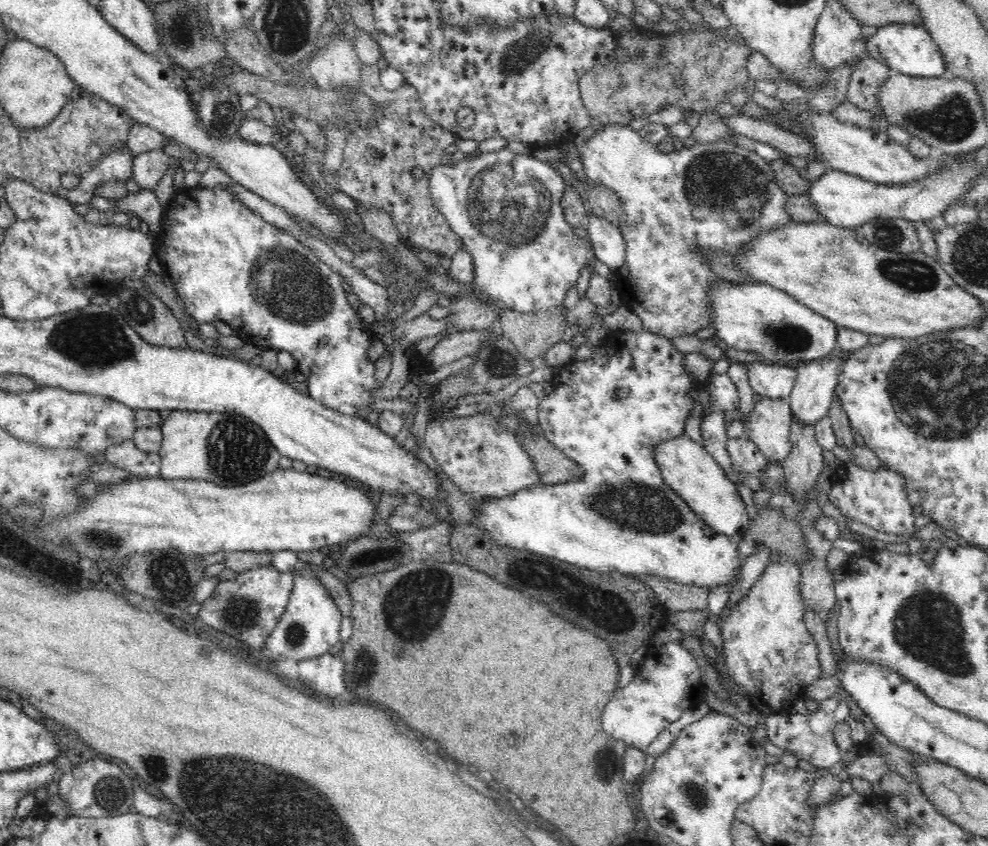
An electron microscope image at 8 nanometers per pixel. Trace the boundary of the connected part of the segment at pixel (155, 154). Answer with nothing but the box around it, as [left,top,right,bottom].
[132,150,170,190]

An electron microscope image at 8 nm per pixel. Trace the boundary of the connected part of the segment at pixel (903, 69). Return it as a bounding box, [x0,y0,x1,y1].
[865,23,945,77]

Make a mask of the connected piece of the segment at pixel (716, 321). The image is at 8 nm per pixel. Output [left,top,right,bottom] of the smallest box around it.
[709,279,837,364]

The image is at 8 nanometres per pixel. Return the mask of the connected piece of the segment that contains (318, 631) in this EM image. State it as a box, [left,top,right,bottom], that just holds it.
[264,565,343,665]

